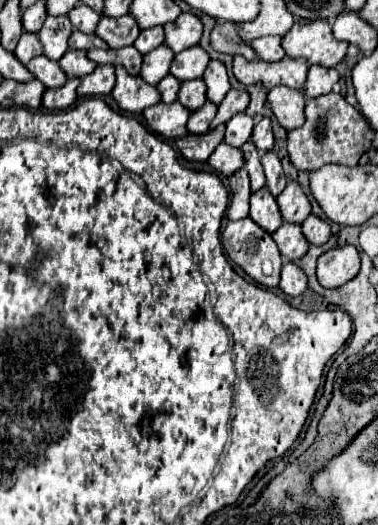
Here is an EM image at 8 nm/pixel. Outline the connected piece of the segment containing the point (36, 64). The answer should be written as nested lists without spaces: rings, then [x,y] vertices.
[[[37,56],[27,64],[27,70],[39,80],[43,82],[45,88],[61,88],[67,82],[67,74],[63,74],[63,70],[59,68],[57,62]]]

